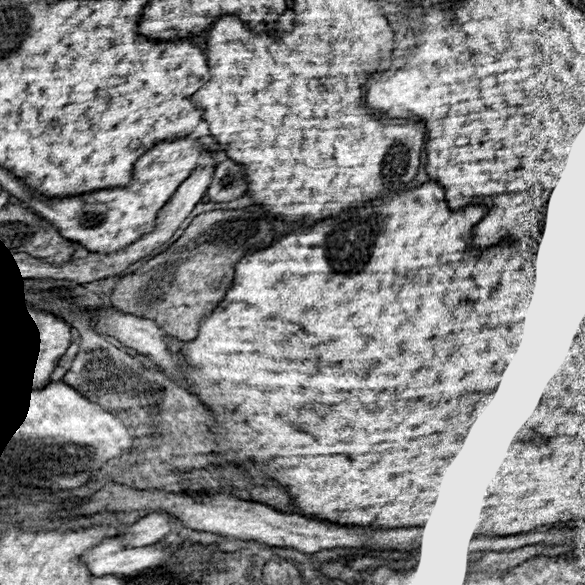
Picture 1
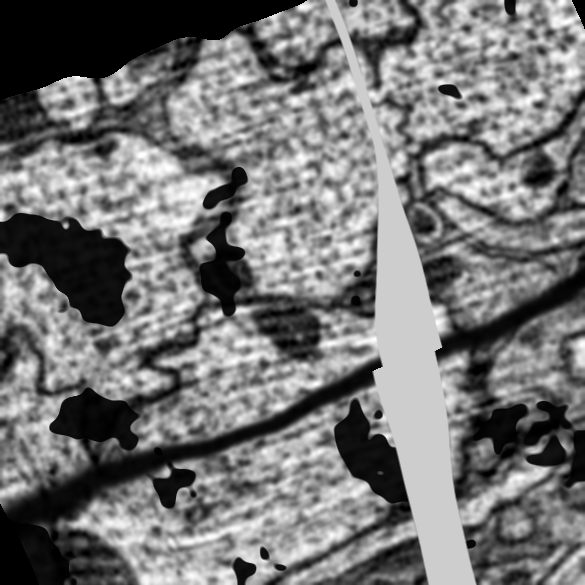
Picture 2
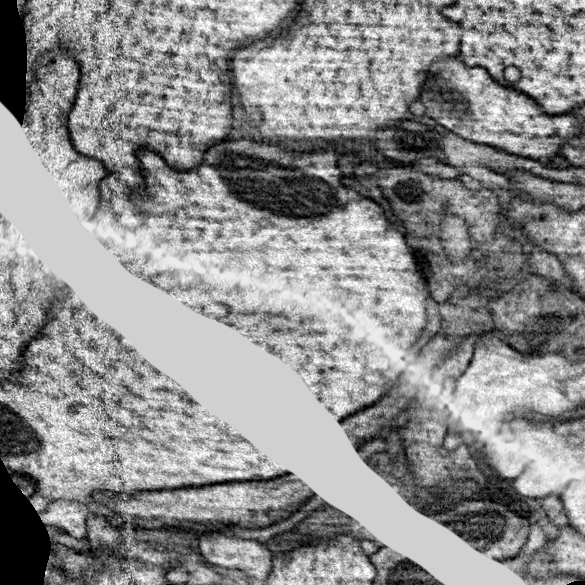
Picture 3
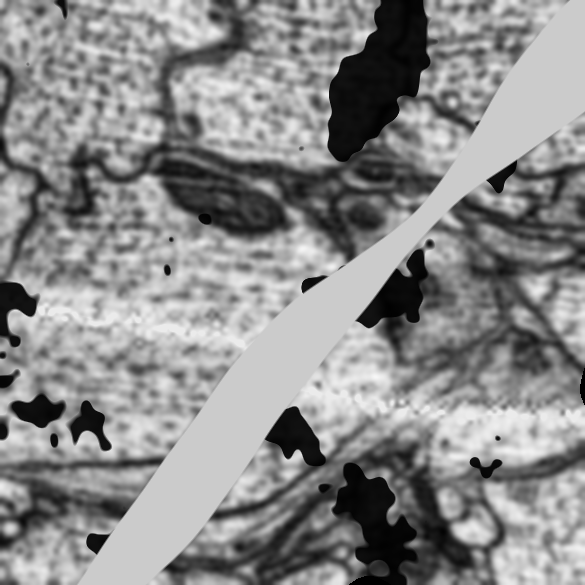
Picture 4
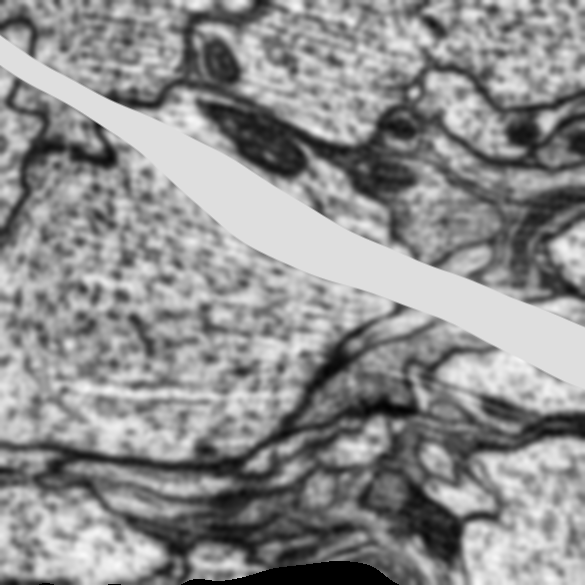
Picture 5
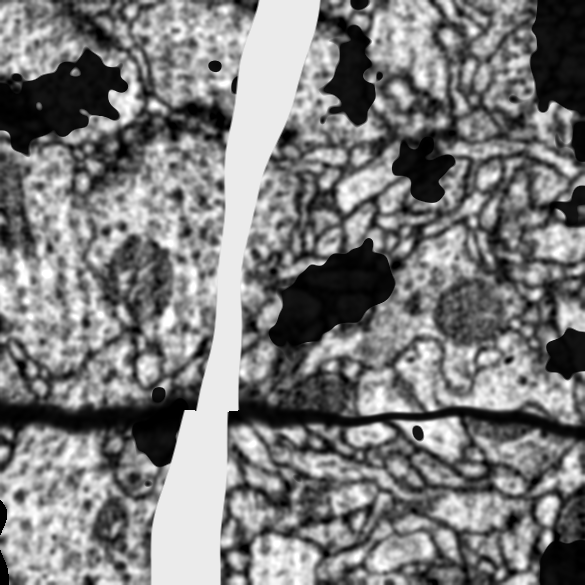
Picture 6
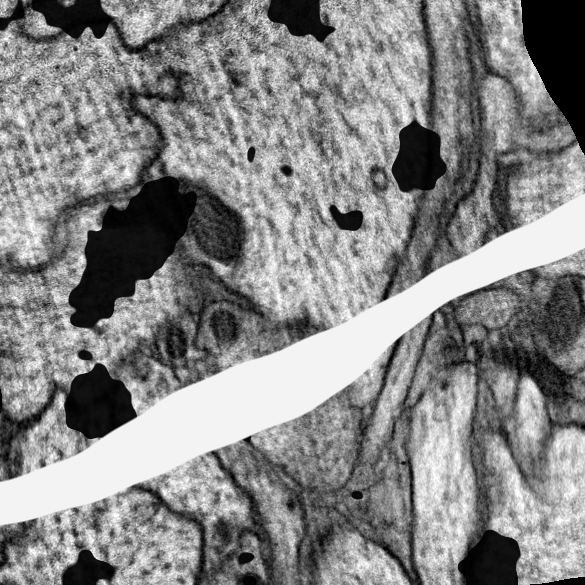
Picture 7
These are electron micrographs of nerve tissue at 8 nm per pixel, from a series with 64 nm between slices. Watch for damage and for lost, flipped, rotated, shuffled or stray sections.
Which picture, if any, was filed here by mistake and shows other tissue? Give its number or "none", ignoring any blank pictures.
6

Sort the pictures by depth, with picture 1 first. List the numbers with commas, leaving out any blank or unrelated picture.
1, 2, 5, 7, 4, 3

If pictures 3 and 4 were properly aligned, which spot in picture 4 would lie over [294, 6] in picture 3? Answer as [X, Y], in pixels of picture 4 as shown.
[231, 27]

